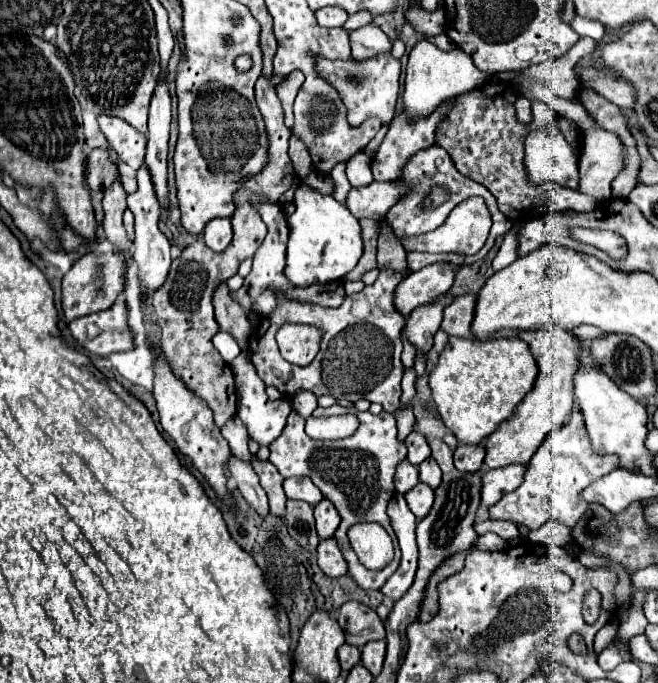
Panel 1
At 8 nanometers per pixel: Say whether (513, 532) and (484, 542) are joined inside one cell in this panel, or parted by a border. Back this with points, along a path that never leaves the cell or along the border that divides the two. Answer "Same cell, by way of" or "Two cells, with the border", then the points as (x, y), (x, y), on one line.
Two cells, with the border (478, 538), (480, 537), (480, 535), (484, 535), (484, 533), (491, 532), (496, 533), (497, 535), (499, 535), (499, 537), (502, 537), (507, 542)

